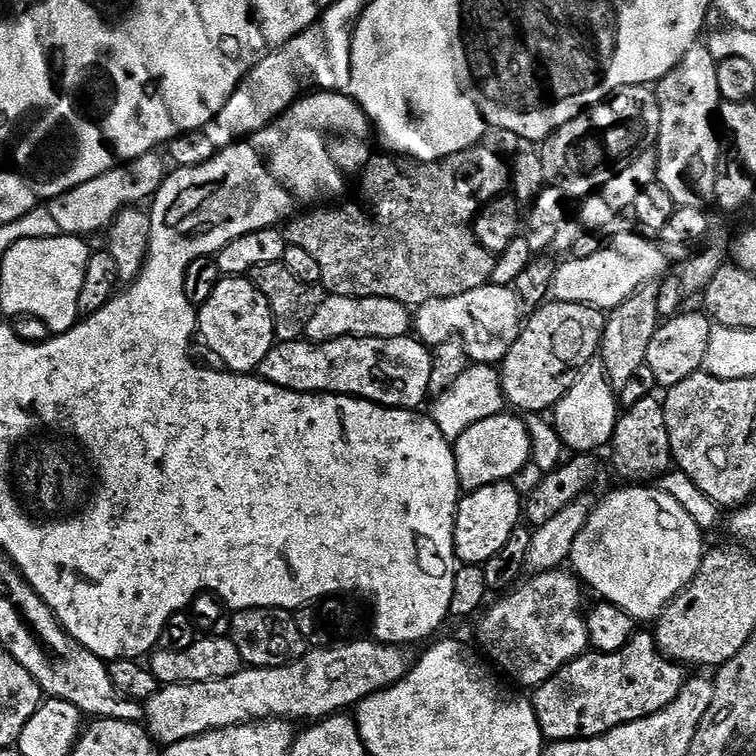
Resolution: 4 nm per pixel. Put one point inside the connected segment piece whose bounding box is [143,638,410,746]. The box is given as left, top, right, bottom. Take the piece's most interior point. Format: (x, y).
(325, 682)

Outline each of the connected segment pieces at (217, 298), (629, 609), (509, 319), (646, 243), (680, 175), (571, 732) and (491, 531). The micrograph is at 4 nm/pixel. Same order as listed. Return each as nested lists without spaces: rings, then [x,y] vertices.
[[[225,276],[214,286],[214,294],[210,294],[210,298],[206,298],[206,302],[199,305],[198,308],[198,336],[199,339],[204,339],[204,344],[221,360],[223,367],[227,371],[233,374],[252,374],[259,369],[262,358],[266,358],[266,354],[270,354],[272,345],[277,343],[276,331],[274,330],[274,318],[270,314],[270,306],[266,302],[266,298],[260,291],[256,289],[256,285],[252,283],[251,279],[245,278],[243,276]]]
[[[622,487],[626,488],[610,493],[600,505],[597,503],[593,507],[586,526],[582,526],[582,534],[578,534],[574,542],[570,568],[589,589],[592,587],[600,595],[601,601],[613,604],[637,622],[652,622],[683,592],[694,574],[698,574],[706,551],[705,533],[660,487]]]
[[[491,282],[454,298],[431,300],[414,312],[414,332],[423,344],[435,346],[458,338],[473,365],[499,365],[520,337],[521,327],[515,287],[503,288]]]
[[[631,231],[613,236],[598,251],[590,254],[590,258],[565,259],[565,264],[561,263],[553,276],[551,299],[562,304],[585,304],[590,308],[611,310],[617,308],[622,302],[626,302],[626,298],[630,298],[630,294],[634,294],[640,288],[645,288],[648,284],[659,281],[669,271],[667,269],[667,254],[669,255],[669,253],[655,239],[644,234],[636,235],[635,231]]]
[[[697,42],[693,48],[686,50],[678,66],[674,66],[670,74],[658,81],[654,91],[660,107],[660,129],[654,145],[658,162],[656,183],[670,193],[670,198],[674,198],[678,208],[694,206],[707,209],[714,201],[714,182],[722,151],[722,140],[718,135],[718,113],[722,103],[718,90],[718,61],[714,54],[710,54],[707,43]]]
[[[637,631],[632,640],[617,652],[597,652],[589,650],[577,660],[571,660],[558,674],[554,674],[545,684],[535,689],[531,697],[532,705],[538,718],[538,726],[542,730],[545,741],[589,740],[595,736],[604,736],[623,724],[641,720],[647,716],[658,714],[684,688],[686,683],[685,669],[673,664],[661,656],[656,649],[656,638],[651,631]]]
[[[503,480],[490,486],[482,486],[482,490],[461,495],[460,505],[456,507],[456,521],[454,522],[454,546],[456,558],[461,565],[475,564],[482,566],[502,546],[506,546],[510,534],[522,520],[522,492],[516,489],[515,483]]]

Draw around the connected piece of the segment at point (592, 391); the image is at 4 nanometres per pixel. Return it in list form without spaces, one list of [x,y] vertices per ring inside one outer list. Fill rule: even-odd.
[[[594,359],[576,373],[574,386],[556,407],[551,409],[550,420],[565,449],[572,454],[596,454],[599,448],[607,449],[612,442],[618,419],[618,392],[610,386],[604,364]]]

